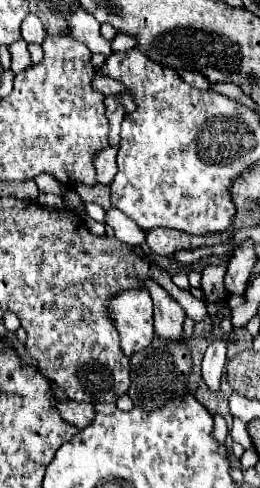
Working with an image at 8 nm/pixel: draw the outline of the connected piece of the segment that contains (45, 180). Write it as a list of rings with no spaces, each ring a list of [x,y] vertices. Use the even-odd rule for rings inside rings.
[[[40,173],[40,175],[34,177],[34,179],[36,179],[36,185],[40,193],[51,193],[64,197],[66,191],[68,191],[68,187],[66,187],[64,183],[60,183],[56,177],[52,177],[52,175],[48,175],[48,173]]]

